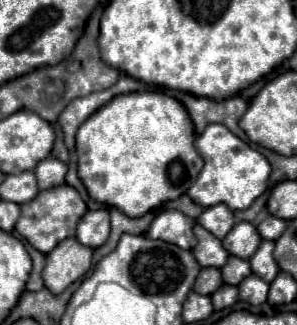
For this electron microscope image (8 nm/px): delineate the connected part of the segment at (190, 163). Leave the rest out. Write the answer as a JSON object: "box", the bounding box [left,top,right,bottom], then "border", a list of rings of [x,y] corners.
{"box":[77,91,203,217],"border":[[[143,91],[143,93],[127,93],[127,95],[117,95],[113,97],[107,105],[103,105],[99,111],[95,111],[89,119],[85,119],[77,131],[77,165],[79,165],[79,179],[83,181],[83,185],[87,187],[87,193],[91,199],[95,199],[97,203],[105,203],[109,207],[115,207],[119,211],[123,211],[127,217],[141,217],[151,209],[157,209],[159,205],[179,199],[183,193],[189,191],[189,187],[195,183],[197,175],[201,173],[203,167],[203,159],[197,153],[195,145],[195,131],[193,131],[193,121],[189,119],[189,113],[185,111],[185,107],[181,107],[181,103],[165,93],[153,93],[153,91]]]}

